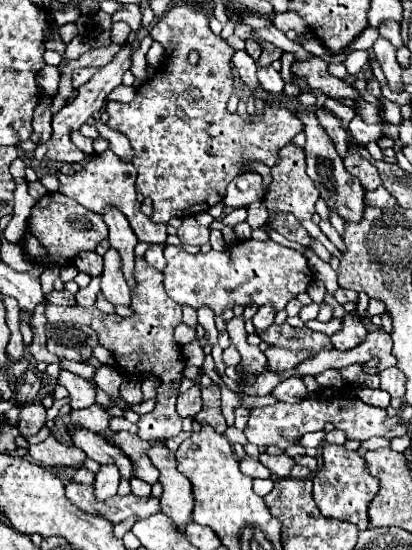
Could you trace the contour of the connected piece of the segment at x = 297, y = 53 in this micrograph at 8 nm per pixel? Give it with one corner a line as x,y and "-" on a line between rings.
270,27
270,29
260,29
260,35
264,35
266,41
270,41
272,45
276,45
278,49
282,51
288,51
288,53
294,53
294,57
300,61
300,59
312,59
312,53
308,53
298,41
294,39
288,39
284,31
276,29
276,27

